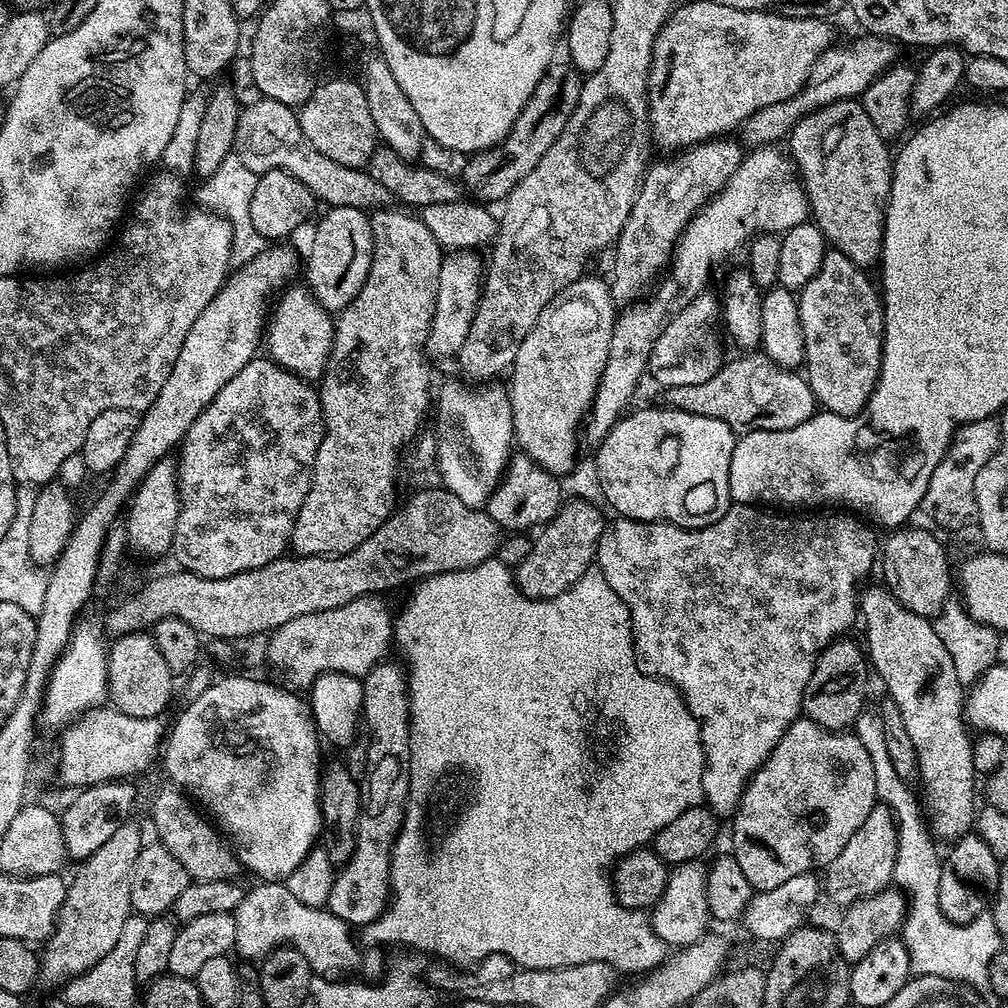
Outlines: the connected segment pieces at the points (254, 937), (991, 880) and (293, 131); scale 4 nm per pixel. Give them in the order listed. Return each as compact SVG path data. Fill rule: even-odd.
M256 882L253 888L249 887L242 902L238 902L234 913L234 926L236 927L235 951L244 955L243 959L248 962L256 962L268 956L274 949L296 948L306 958L306 962L312 968L313 973L320 978L340 978L343 972L356 972L364 964L365 977L372 978L380 968L380 960L376 956L364 956L352 937L353 929L342 918L338 918L327 907L311 908L306 902L298 902L294 894L290 894L287 883L284 882Z
M975 834L960 837L951 845L952 848L943 857L940 865L940 877L938 878L938 906L942 906L942 914L950 918L950 922L955 924L965 924L974 918L985 915L989 911L990 905L996 895L998 878L1000 877L1001 861L996 859L994 850L982 842L982 838Z
M264 97L256 100L239 111L233 147L234 154L241 158L248 170L259 176L270 170L282 169L298 178L317 201L325 203L327 207L341 208L346 205L367 211L393 203L386 186L379 185L367 171L344 167L310 146L309 140L302 134L299 115L291 105Z

